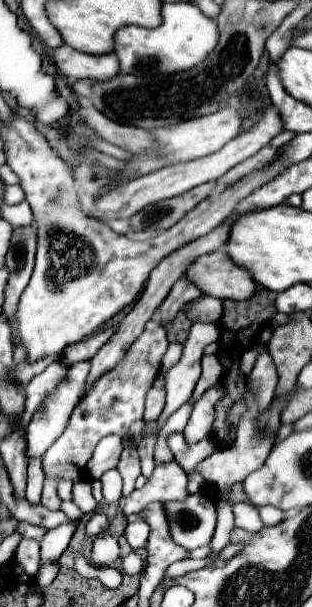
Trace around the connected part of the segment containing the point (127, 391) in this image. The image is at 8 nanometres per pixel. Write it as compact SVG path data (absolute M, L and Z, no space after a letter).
M148 321L142 335L132 343L132 347L126 351L124 359L110 371L106 371L86 393L86 397L76 405L68 427L64 433L50 445L50 449L44 453L44 471L46 471L46 483L42 491L42 505L48 509L60 509L60 497L56 493L56 479L66 477L70 481L80 481L86 477L86 463L92 457L94 447L98 441L106 435L120 435L124 437L130 423L136 419L142 419L144 415L144 399L150 391L158 369L160 359L168 349L168 337L160 323Z

